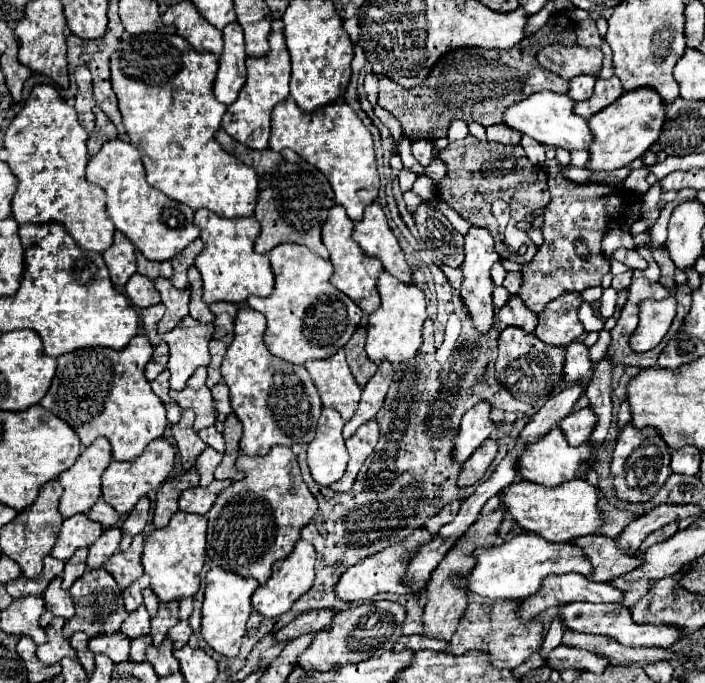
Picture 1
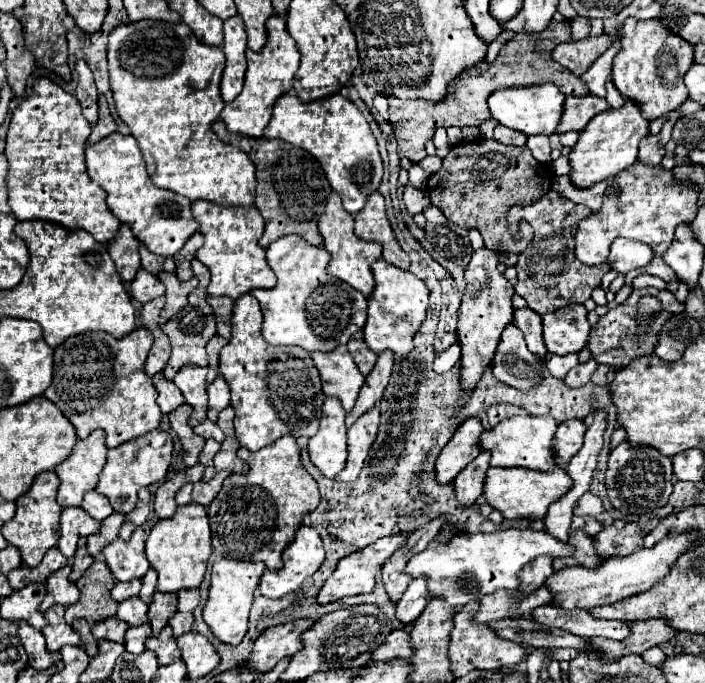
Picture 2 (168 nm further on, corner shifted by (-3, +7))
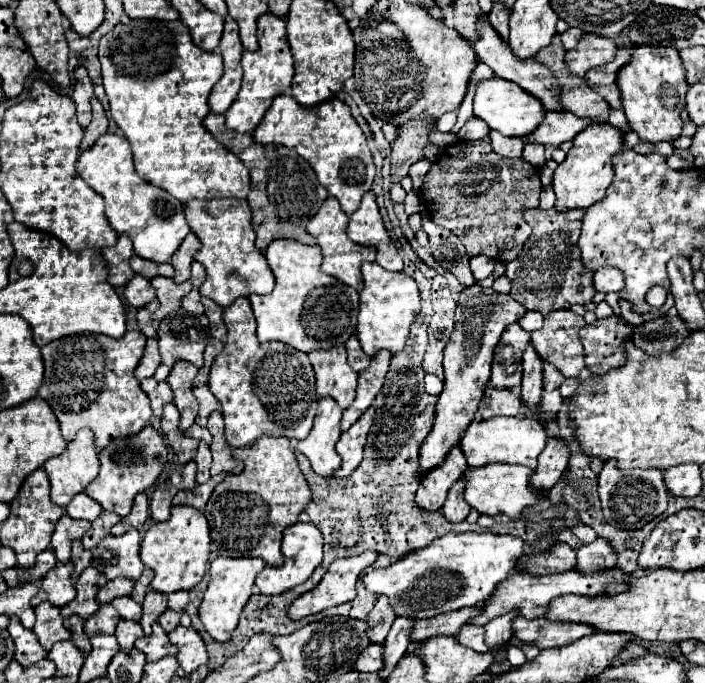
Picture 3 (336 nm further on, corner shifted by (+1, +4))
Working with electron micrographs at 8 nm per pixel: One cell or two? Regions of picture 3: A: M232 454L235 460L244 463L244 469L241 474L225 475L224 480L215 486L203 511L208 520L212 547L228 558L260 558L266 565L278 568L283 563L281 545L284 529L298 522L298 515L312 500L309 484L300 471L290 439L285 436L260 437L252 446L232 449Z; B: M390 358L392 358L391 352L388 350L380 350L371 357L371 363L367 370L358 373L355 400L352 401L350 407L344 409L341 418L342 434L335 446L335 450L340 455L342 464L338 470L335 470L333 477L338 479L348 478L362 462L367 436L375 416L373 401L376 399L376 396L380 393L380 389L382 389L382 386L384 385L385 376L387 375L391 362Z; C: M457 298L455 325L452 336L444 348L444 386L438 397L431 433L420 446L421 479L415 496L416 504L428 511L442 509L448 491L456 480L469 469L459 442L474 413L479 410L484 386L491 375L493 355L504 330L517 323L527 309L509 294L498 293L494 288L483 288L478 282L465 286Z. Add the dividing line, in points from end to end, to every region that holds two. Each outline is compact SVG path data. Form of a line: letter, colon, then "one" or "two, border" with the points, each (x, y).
A: one
B: two, border (372, 405), (356, 420), (342, 433)
C: two, border (458, 445), (455, 445), (438, 465), (431, 467), (421, 475)

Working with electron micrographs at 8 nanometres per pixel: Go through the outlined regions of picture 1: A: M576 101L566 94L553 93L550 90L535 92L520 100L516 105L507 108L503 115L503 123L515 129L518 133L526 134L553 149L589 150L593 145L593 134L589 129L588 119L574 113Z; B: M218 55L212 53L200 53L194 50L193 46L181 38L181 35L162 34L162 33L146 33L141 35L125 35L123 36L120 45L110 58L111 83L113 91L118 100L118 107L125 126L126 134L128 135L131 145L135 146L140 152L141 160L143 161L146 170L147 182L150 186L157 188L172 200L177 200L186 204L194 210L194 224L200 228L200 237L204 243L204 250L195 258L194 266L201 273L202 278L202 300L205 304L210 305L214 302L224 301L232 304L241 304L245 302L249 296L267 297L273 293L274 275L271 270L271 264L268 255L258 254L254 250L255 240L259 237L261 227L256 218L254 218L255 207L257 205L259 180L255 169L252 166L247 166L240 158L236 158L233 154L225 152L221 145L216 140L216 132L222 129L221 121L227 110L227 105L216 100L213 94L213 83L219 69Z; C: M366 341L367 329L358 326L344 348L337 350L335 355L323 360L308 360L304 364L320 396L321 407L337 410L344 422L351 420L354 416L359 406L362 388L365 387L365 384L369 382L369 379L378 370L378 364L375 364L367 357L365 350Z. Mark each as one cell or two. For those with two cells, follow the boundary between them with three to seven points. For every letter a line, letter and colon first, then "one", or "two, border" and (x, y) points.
A: one
B: two, border (194, 211), (205, 207), (227, 218), (253, 217)
C: two, border (343, 348), (345, 359), (354, 381), (361, 389)

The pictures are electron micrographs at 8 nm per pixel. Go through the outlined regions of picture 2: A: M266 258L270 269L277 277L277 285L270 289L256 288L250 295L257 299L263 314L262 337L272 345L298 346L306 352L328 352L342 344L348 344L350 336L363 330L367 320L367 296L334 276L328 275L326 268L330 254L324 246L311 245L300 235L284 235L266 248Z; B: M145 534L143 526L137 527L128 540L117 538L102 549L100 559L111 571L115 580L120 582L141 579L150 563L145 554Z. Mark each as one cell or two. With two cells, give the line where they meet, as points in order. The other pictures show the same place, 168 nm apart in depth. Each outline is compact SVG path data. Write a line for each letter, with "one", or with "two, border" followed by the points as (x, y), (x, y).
A: one
B: one

